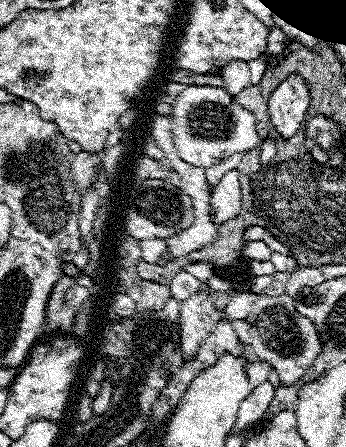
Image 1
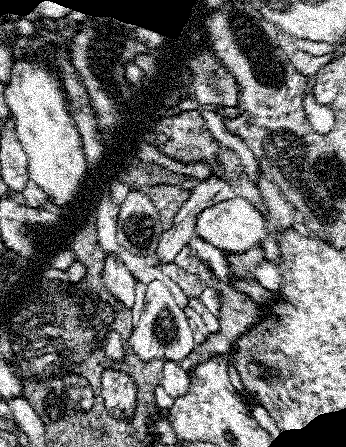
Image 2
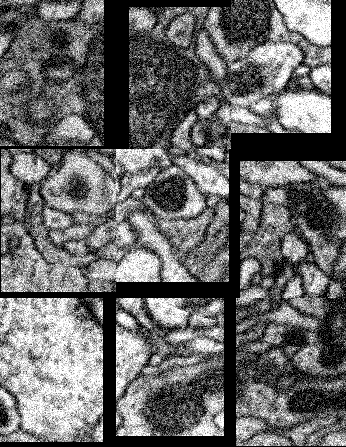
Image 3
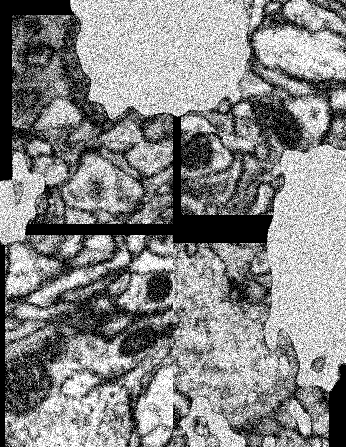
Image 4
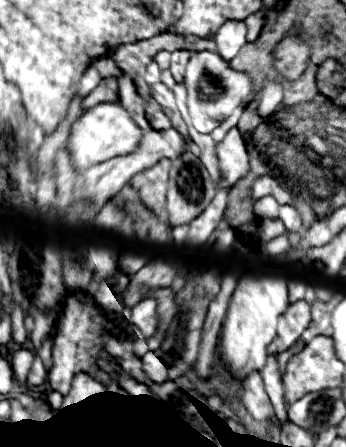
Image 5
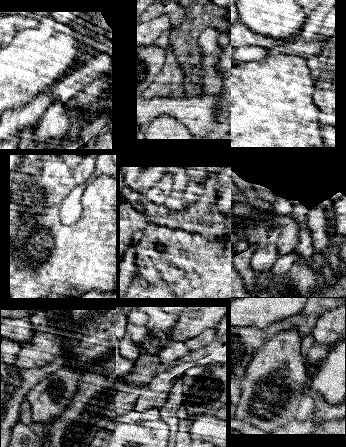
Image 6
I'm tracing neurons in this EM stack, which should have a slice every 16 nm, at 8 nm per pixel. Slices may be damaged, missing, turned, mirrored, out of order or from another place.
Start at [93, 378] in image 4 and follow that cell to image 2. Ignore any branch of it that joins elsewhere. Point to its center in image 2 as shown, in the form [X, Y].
[319, 115]

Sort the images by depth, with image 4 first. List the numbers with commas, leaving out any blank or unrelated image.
4, 3, 6, 5, 2, 1

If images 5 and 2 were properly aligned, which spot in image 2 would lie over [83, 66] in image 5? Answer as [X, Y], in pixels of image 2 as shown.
[287, 291]

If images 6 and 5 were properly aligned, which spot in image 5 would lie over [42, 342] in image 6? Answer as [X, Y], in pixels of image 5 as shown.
[103, 263]

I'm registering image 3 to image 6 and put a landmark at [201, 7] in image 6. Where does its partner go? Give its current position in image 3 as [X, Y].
[270, 241]

